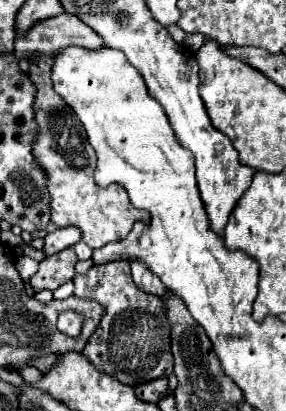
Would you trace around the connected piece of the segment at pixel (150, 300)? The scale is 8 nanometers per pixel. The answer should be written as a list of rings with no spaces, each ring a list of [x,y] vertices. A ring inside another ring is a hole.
[[[112,261],[92,265],[86,275],[76,275],[74,295],[80,299],[94,299],[104,305],[106,313],[90,335],[82,355],[100,371],[116,377],[128,387],[136,387],[158,377],[172,375],[170,353],[170,321],[166,317],[164,301],[158,295],[138,289],[130,275],[128,261]]]

